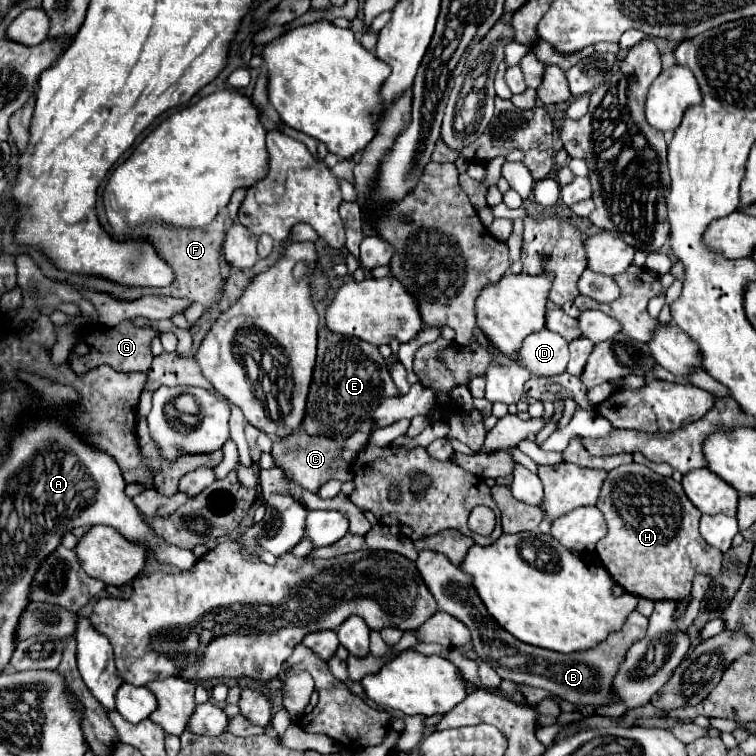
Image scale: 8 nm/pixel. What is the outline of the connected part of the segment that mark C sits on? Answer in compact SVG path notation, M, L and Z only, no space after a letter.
M305 431L293 433L289 437L275 439L271 455L279 467L283 467L293 475L293 481L297 485L309 489L311 493L317 493L321 485L325 485L325 481L329 479L341 479L341 481L353 479L353 471L345 467L345 461L341 459L341 447L333 439L313 439L313 435L305 435Z

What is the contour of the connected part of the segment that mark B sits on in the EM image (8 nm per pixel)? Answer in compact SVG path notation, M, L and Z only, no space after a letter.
M419 551L419 559L415 561L415 565L417 565L423 581L427 583L429 591L433 593L439 609L453 615L455 619L459 619L461 623L465 623L469 627L475 653L479 655L481 661L485 661L491 669L495 669L495 673L501 679L509 679L513 683L525 683L531 687L545 689L575 705L605 707L605 705L615 703L613 675L617 675L619 665L623 663L629 647L635 641L643 639L647 633L649 619L643 617L639 611L633 611L627 617L623 629L619 633L609 635L609 639L603 641L601 645L597 645L595 649L565 655L565 653L527 645L527 643L515 639L505 629L501 629L499 623L489 615L483 601L479 599L469 575L465 575L465 571L455 567L445 555L435 553L435 551Z

